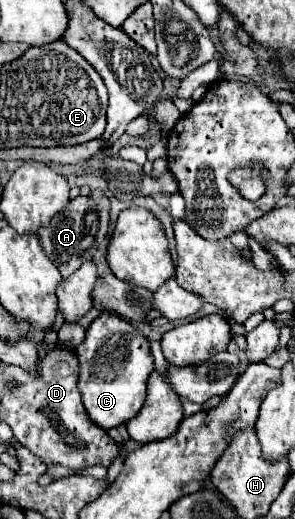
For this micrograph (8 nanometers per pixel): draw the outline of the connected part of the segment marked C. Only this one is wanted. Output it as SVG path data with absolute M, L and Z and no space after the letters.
M104 312L90 324L84 342L76 346L76 356L80 360L78 390L90 420L108 432L134 418L146 400L146 380L154 370L148 340L116 314Z

